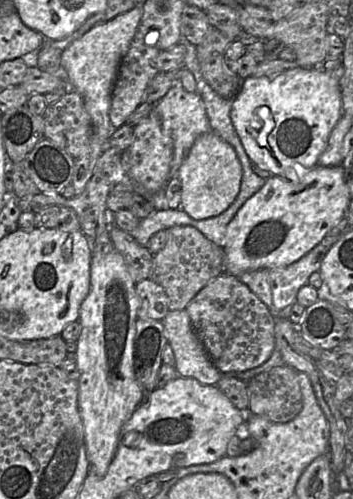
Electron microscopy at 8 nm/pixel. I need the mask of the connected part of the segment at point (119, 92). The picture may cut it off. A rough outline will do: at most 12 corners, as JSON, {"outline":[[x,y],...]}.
{"outline":[[137,29],[111,99],[115,129],[144,102],[161,51]]}

